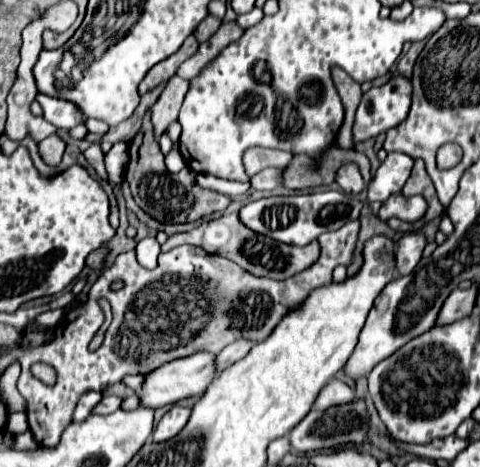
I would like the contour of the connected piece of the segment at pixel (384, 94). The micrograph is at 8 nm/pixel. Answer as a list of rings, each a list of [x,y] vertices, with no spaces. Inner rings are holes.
[[[393,77],[381,87],[363,93],[355,115],[353,143],[363,143],[395,127],[407,117],[411,105],[411,83],[405,77]]]

